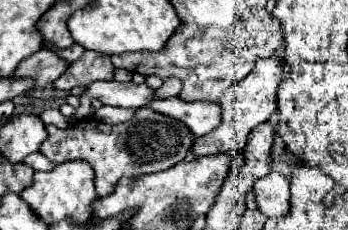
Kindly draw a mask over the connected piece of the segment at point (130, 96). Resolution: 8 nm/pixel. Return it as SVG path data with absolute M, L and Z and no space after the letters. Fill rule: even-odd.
M93 81L93 85L85 87L80 97L80 105L75 109L75 119L87 119L93 115L91 101L99 99L103 105L111 107L145 107L153 99L153 89L145 83L119 83L119 81Z

